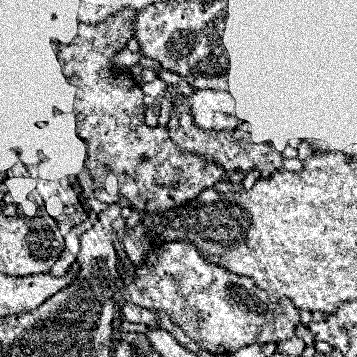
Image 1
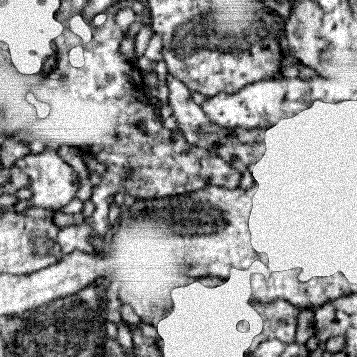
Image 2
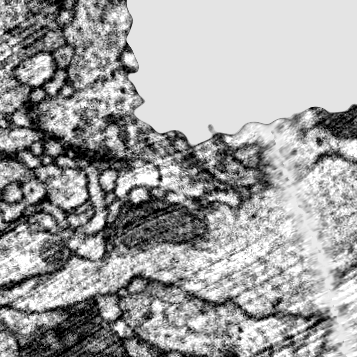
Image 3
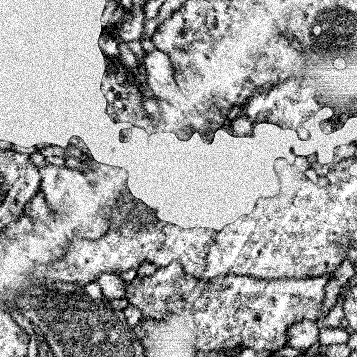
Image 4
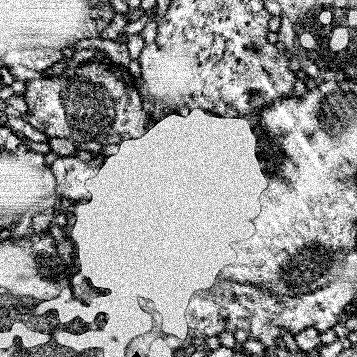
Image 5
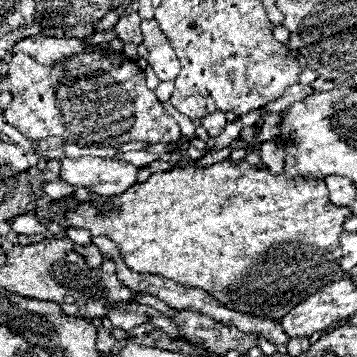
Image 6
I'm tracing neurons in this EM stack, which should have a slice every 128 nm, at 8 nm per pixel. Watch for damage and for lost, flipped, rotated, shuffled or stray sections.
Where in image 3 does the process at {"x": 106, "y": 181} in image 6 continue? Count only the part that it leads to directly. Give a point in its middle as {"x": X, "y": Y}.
{"x": 68, "y": 189}

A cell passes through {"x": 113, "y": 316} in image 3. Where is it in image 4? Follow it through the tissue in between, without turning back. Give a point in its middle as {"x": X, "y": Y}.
{"x": 115, "y": 289}

